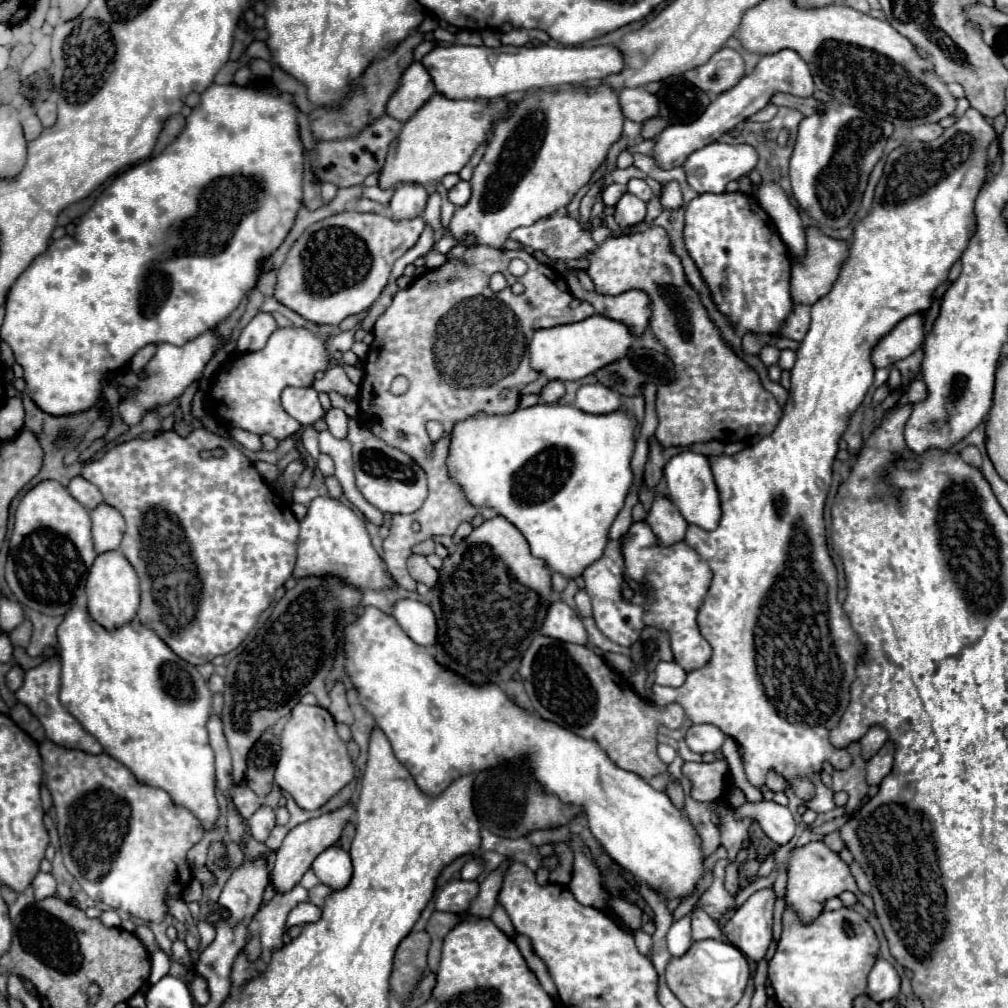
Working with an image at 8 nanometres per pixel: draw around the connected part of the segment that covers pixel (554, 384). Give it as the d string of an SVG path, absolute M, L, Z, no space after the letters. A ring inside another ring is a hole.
M549 380L539 394L541 402L557 402L565 394L565 386L559 380Z

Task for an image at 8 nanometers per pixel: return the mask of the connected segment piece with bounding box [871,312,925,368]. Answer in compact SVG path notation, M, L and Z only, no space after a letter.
M923 312L911 314L903 318L897 328L893 328L873 350L873 364L877 368L887 368L897 360L911 356L921 344L925 334L925 318Z

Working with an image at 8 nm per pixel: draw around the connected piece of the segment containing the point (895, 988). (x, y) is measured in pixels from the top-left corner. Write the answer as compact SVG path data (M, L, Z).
M877 958L873 970L869 972L869 984L867 984L867 996L875 1002L883 1002L889 998L895 998L901 988L901 978L893 964L889 964L883 958Z

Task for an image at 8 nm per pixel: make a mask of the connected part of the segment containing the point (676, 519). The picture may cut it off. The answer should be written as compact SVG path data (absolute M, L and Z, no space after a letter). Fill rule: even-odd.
M655 498L647 516L647 524L651 526L661 546L673 546L685 538L687 522L667 498Z

